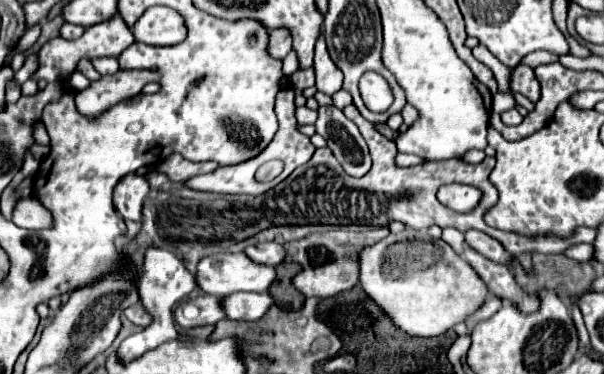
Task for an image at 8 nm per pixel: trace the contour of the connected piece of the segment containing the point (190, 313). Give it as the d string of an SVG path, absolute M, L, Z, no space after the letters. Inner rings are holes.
M198 296L188 298L174 310L176 324L184 330L196 328L196 326L212 326L218 320L222 320L222 308L218 308L216 296Z

